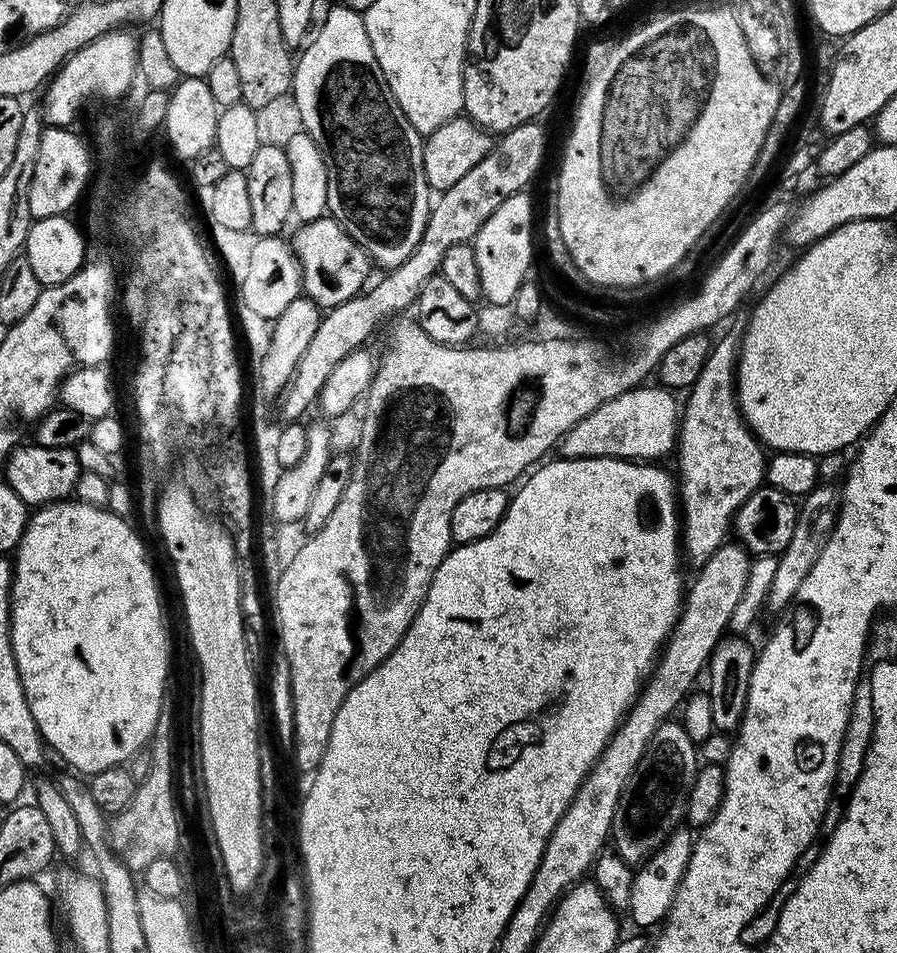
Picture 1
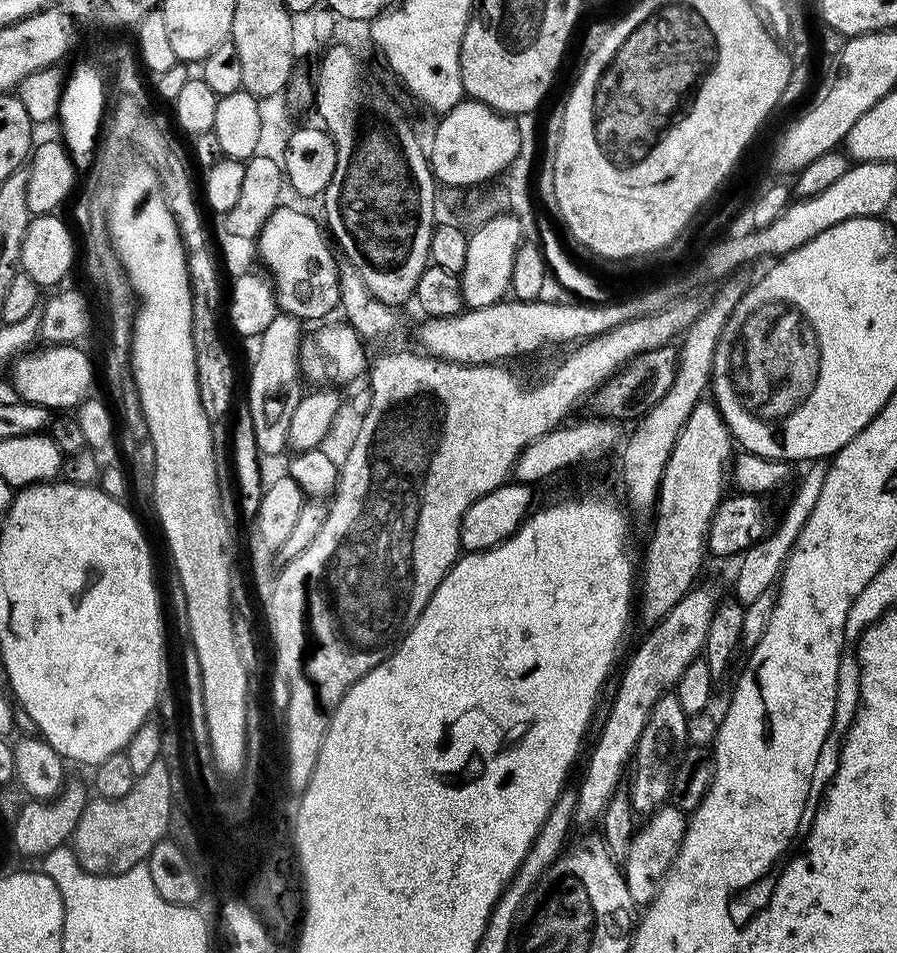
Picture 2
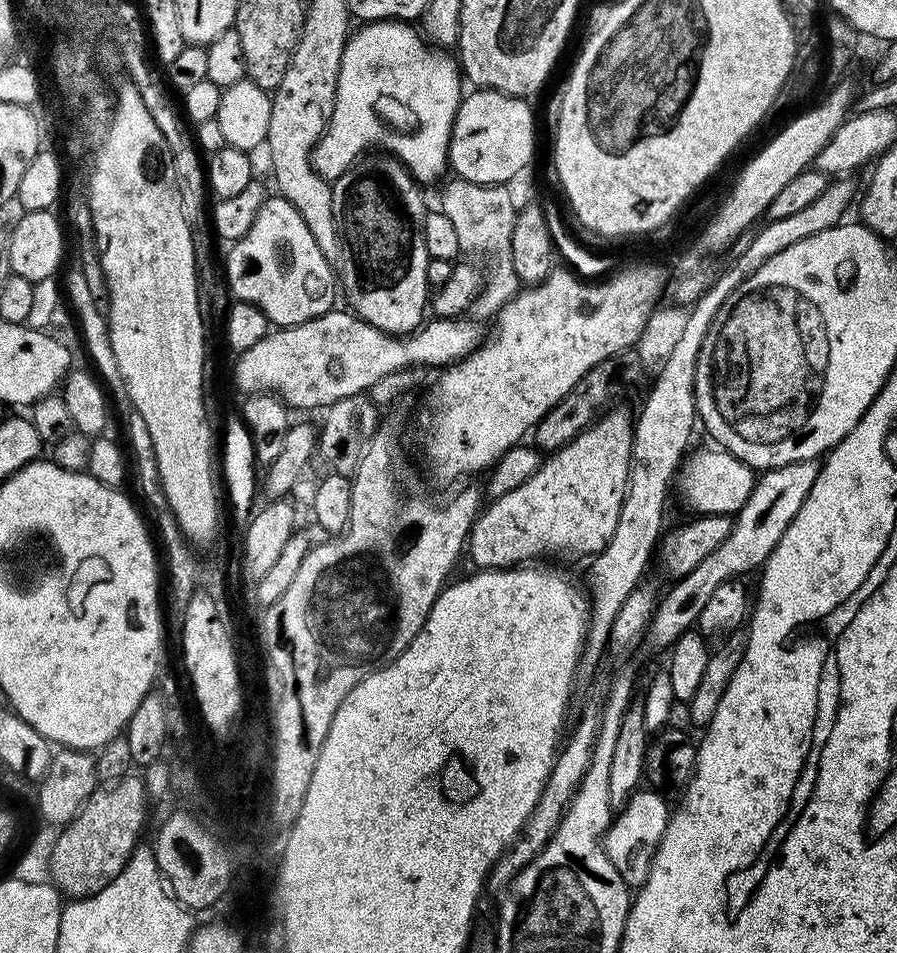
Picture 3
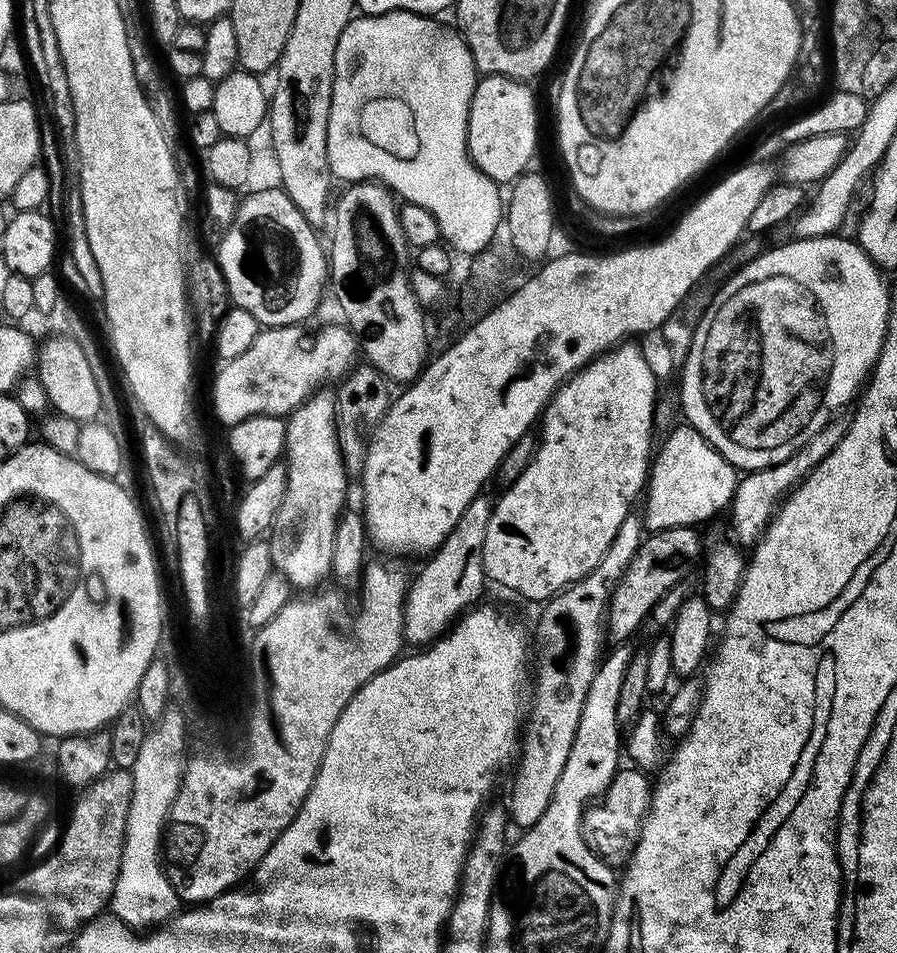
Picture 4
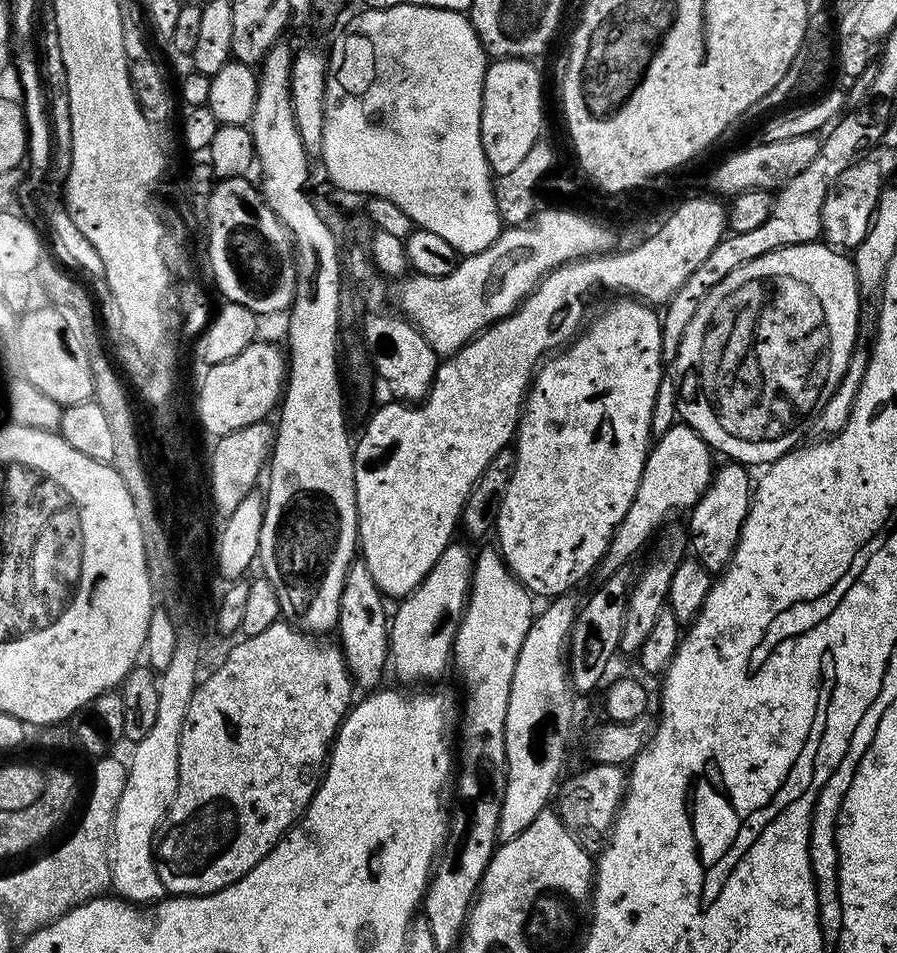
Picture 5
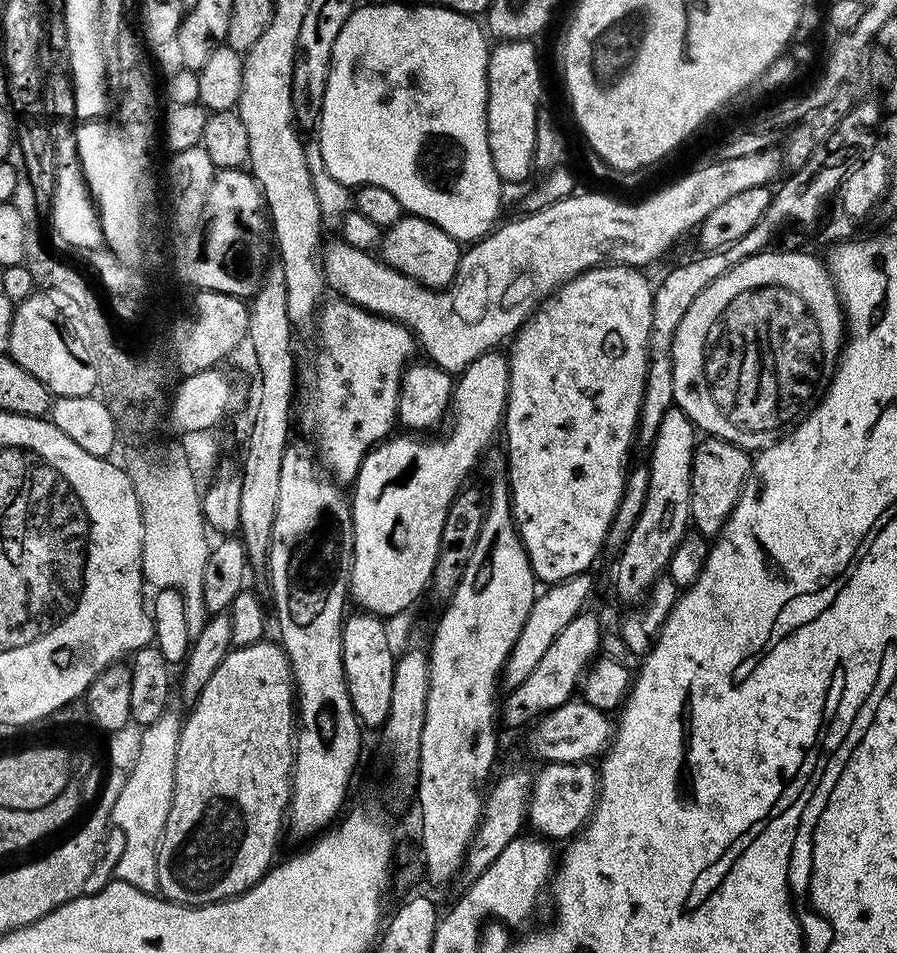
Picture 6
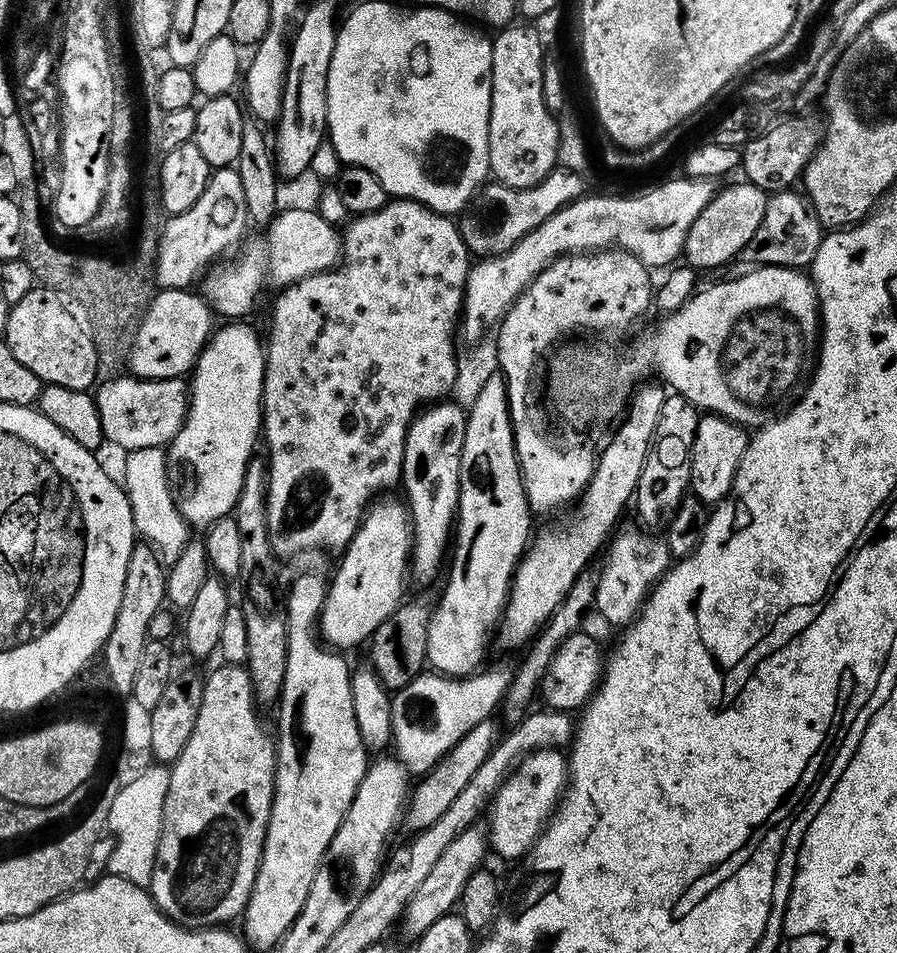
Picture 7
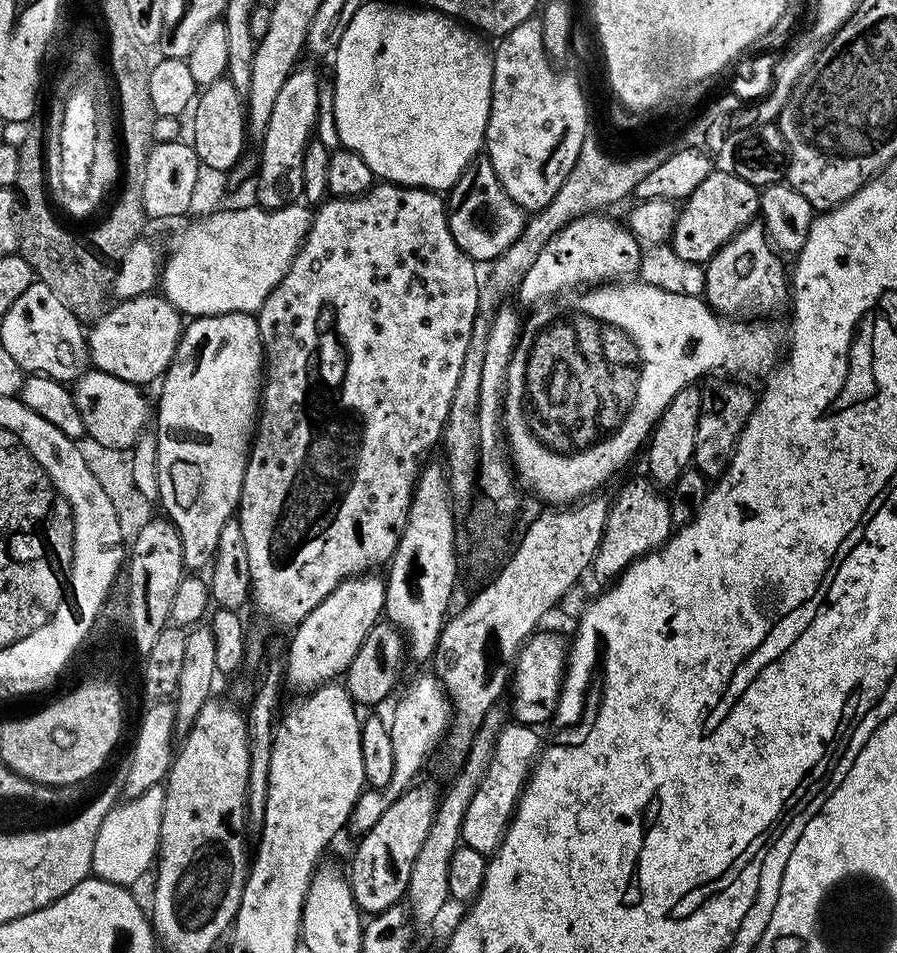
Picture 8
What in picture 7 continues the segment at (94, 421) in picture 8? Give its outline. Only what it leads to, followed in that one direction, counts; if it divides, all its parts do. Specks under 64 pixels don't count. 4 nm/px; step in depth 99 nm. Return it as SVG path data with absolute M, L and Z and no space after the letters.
M123 375L106 381L104 385L101 383L94 392L104 439L118 443L129 454L147 447L163 449L172 443L188 412L189 389L185 381L180 378L141 380L139 376Z

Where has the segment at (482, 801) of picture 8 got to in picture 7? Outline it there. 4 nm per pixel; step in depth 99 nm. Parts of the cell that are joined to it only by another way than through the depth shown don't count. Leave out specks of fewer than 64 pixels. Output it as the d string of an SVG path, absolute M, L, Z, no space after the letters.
M539 748L536 752L529 752L506 777L486 809L487 847L491 851L493 848L504 860L519 861L527 856L556 811L567 783L568 761L561 749Z

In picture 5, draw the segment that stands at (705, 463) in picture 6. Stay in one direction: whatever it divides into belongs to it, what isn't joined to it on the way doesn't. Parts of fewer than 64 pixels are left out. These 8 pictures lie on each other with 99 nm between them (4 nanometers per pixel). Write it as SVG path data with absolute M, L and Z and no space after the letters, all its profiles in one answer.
M724 462L721 468L719 465L713 471L712 480L706 486L702 498L698 498L696 505L687 513L686 531L691 555L711 574L723 572L738 546L738 538L742 534L754 491L754 480L753 477L748 477L748 472L745 465L735 462Z

